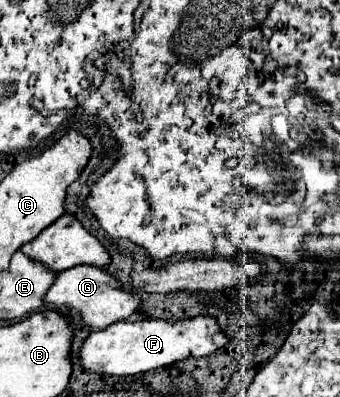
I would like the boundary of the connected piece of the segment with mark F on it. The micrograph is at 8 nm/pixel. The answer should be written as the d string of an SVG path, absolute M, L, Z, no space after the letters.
M197 315L191 319L163 321L119 321L103 331L95 331L81 347L81 365L89 371L103 375L135 375L159 367L171 367L189 357L207 357L227 345L229 337L221 331L215 317Z

